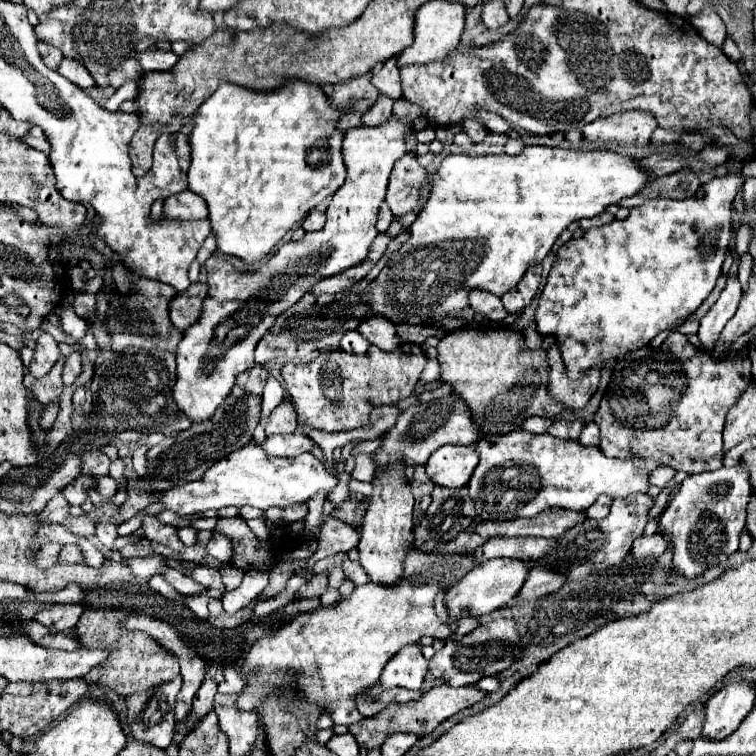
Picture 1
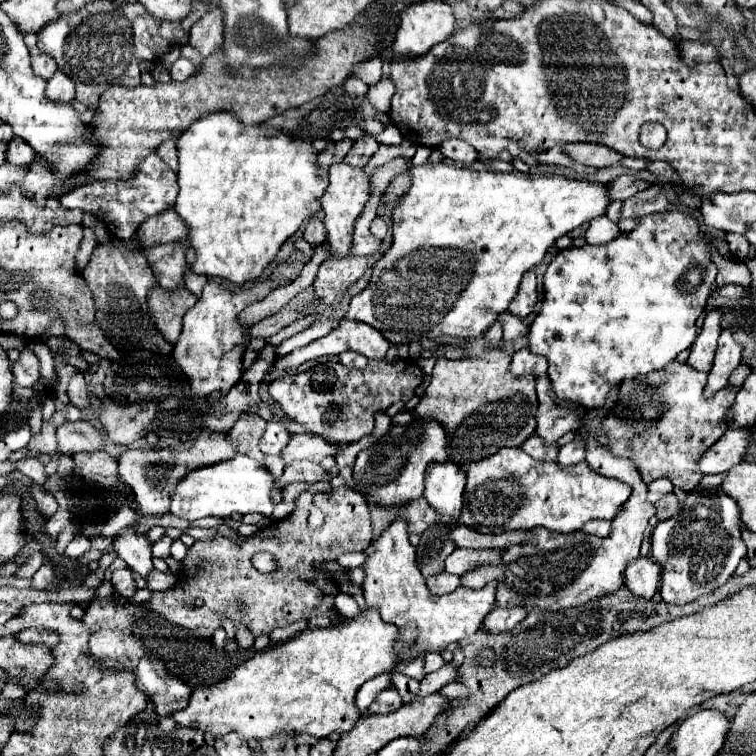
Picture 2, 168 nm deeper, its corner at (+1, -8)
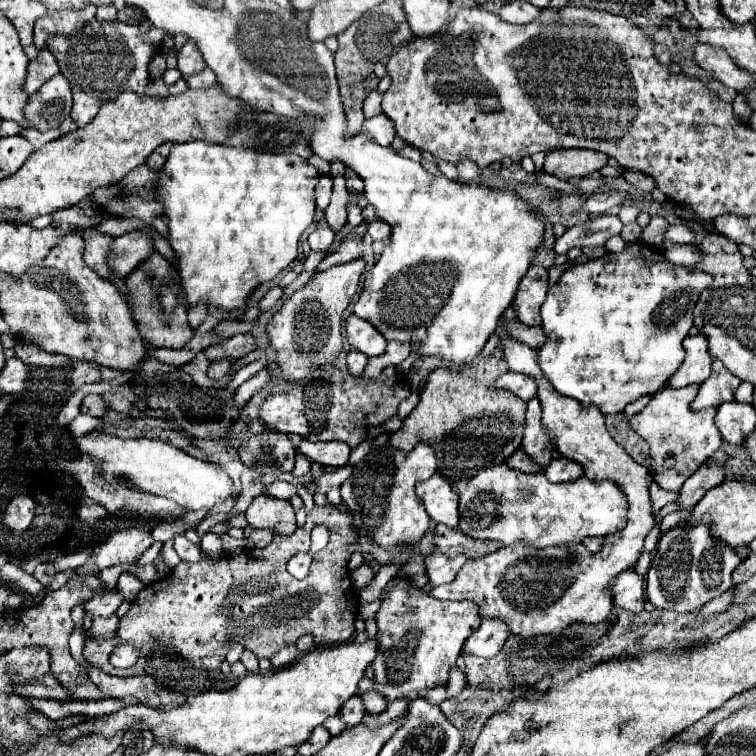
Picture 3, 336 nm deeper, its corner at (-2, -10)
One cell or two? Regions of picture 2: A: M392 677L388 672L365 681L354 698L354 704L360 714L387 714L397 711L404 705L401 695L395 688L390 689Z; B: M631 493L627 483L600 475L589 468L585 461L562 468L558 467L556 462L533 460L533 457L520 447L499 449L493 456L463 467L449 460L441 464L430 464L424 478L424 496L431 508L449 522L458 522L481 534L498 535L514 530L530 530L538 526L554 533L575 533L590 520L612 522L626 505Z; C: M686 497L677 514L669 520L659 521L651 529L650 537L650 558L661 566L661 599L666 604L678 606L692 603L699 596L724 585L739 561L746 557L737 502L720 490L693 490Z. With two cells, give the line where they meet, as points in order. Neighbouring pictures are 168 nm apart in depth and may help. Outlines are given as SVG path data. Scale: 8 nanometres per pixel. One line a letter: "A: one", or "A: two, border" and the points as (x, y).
A: two, border (388, 688), (382, 689), (376, 695), (367, 708), (367, 713)
B: two, border (463, 467), (465, 484), (458, 521)
C: one

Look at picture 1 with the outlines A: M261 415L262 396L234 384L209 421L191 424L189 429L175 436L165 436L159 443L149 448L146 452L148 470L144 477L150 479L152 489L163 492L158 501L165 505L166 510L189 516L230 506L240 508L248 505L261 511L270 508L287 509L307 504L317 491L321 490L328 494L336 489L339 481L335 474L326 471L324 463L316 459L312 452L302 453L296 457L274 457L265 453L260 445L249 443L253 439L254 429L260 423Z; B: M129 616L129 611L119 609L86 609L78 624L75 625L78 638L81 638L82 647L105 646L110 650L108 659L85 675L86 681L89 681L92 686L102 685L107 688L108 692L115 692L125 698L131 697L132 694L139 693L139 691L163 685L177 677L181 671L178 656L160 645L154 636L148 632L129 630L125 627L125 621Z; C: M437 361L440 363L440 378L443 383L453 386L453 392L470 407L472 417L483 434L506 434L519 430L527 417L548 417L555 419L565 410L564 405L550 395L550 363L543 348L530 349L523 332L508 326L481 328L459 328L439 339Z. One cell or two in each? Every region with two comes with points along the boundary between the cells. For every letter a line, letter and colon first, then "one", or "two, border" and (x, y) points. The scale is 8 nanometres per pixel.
A: two, border (249, 443), (214, 462), (198, 480), (174, 486), (163, 492)
B: one
C: one

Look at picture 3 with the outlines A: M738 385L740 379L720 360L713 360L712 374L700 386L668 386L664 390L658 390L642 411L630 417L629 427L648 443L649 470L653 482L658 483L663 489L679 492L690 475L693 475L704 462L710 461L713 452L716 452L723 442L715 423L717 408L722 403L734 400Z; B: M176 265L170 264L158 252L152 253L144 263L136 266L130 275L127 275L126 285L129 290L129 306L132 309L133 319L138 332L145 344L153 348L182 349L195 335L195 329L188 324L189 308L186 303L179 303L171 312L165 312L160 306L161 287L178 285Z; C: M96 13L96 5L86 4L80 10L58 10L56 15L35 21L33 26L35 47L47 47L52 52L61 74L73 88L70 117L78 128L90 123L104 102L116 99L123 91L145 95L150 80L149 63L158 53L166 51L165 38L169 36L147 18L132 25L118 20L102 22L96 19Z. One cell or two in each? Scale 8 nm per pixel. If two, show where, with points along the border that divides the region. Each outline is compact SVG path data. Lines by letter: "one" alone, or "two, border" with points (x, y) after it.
A: two, border (699, 386), (690, 406), (696, 410), (712, 405), (717, 407)
B: one
C: two, border (95, 18), (73, 34), (53, 34), (46, 41), (47, 46)

